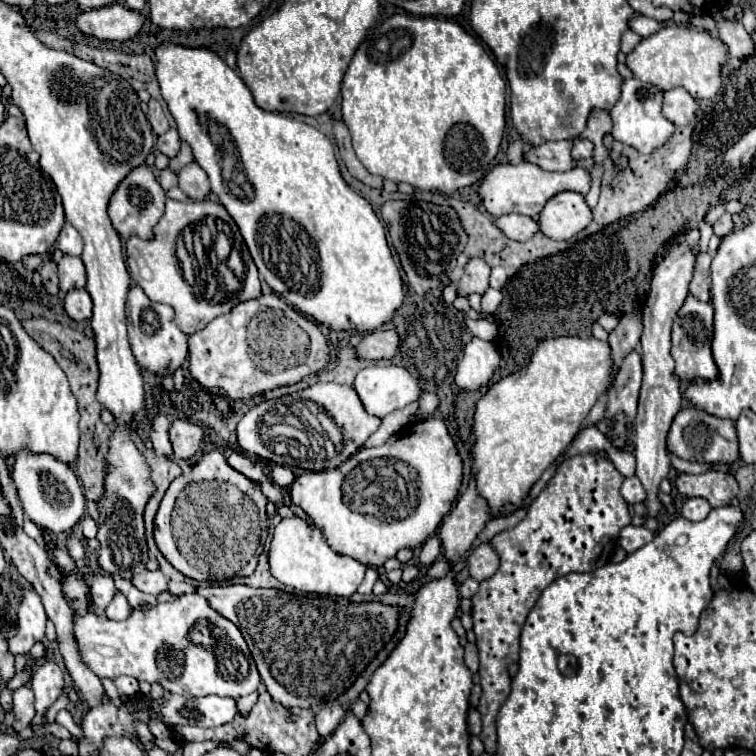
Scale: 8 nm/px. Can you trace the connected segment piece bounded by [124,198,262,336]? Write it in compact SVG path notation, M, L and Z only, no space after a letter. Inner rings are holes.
M166 198L166 212L162 216L162 220L154 226L154 236L150 240L142 240L138 236L130 236L130 240L126 240L126 264L130 266L128 272L132 276L132 282L140 284L142 290L146 292L146 296L152 302L162 302L174 308L176 312L176 324L178 328L186 334L192 336L194 332L200 332L202 328L206 328L206 324L210 320L214 320L220 314L230 312L238 302L242 300L250 300L250 298L258 298L260 292L260 280L257 267L250 257L250 253L246 244L240 235L239 229L228 212L224 210L222 204L212 202L212 200L202 200L202 202L178 202L172 198ZM208 216L220 218L226 224L229 224L234 239L233 245L237 247L242 255L242 260L246 270L244 270L244 278L242 278L242 286L238 290L212 290L212 284L206 282L204 286L200 286L200 292L196 292L196 288L192 288L184 276L182 276L182 268L180 262L176 258L176 238L178 234L192 222L204 220Z

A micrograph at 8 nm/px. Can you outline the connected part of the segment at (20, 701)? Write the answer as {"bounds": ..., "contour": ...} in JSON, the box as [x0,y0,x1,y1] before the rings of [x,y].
{"bounds":[14,686,36,732],"contour":[[[20,686],[14,690],[14,732],[20,732],[22,728],[30,726],[32,718],[36,716],[34,712],[34,692],[30,692],[30,686]]]}

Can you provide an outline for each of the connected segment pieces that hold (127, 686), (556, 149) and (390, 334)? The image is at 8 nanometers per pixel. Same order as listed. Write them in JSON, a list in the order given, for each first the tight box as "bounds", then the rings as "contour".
[{"bounds":[114,676,140,696],"contour":[[[118,676],[118,678],[114,678],[114,684],[116,684],[116,688],[118,688],[120,694],[126,694],[126,696],[140,694],[138,680],[132,678],[132,676]]]},{"bounds":[524,140,576,170],"contour":[[[548,140],[526,152],[524,160],[540,166],[542,170],[570,170],[576,166],[576,162],[570,158],[570,148],[570,140]]]},{"bounds":[354,328,400,360],"contour":[[[382,328],[382,330],[364,334],[354,350],[364,360],[388,360],[396,354],[398,344],[400,344],[400,338],[398,338],[396,330]]]}]

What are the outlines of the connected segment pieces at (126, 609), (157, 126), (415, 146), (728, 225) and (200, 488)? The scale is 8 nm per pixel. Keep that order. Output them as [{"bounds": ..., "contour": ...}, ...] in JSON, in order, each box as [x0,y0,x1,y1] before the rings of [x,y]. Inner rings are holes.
[{"bounds":[104,590,130,620],"contour":[[[116,590],[116,594],[114,594],[114,600],[108,604],[108,608],[104,610],[106,612],[106,616],[108,618],[112,618],[112,620],[124,620],[124,618],[128,618],[130,616],[130,604],[128,604],[128,598],[120,592],[120,590]]]},{"bounds":[148,98,168,134],"contour":[[[154,98],[148,102],[148,106],[150,106],[150,110],[148,110],[148,122],[152,124],[152,130],[156,134],[164,134],[168,130],[168,120],[164,116],[162,106]]]},{"bounds":[342,14,506,192],"contour":[[[394,14],[358,46],[342,80],[342,120],[350,130],[358,160],[370,174],[408,182],[420,190],[454,192],[484,178],[504,134],[506,84],[484,46],[460,24],[434,18]]]},{"bounds":[714,214,734,238],"contour":[[[722,214],[720,216],[720,220],[714,224],[714,234],[716,236],[720,236],[720,238],[724,238],[724,236],[728,236],[730,232],[732,232],[732,228],[734,228],[734,224],[732,224],[732,214]]]},{"bounds":[154,450,268,582],"contour":[[[214,450],[204,454],[196,464],[192,464],[192,470],[186,474],[180,474],[170,488],[166,490],[158,514],[154,518],[154,540],[158,550],[164,554],[164,558],[184,576],[192,580],[206,580],[206,582],[222,582],[230,580],[234,576],[250,576],[256,568],[258,556],[262,552],[262,544],[268,536],[268,516],[266,516],[266,496],[260,492],[260,486],[230,468],[226,458]],[[180,496],[188,496],[188,504],[178,504]],[[178,508],[188,514],[178,514],[178,520],[174,520],[174,514]],[[174,522],[180,522],[182,528],[174,528]]]}]

